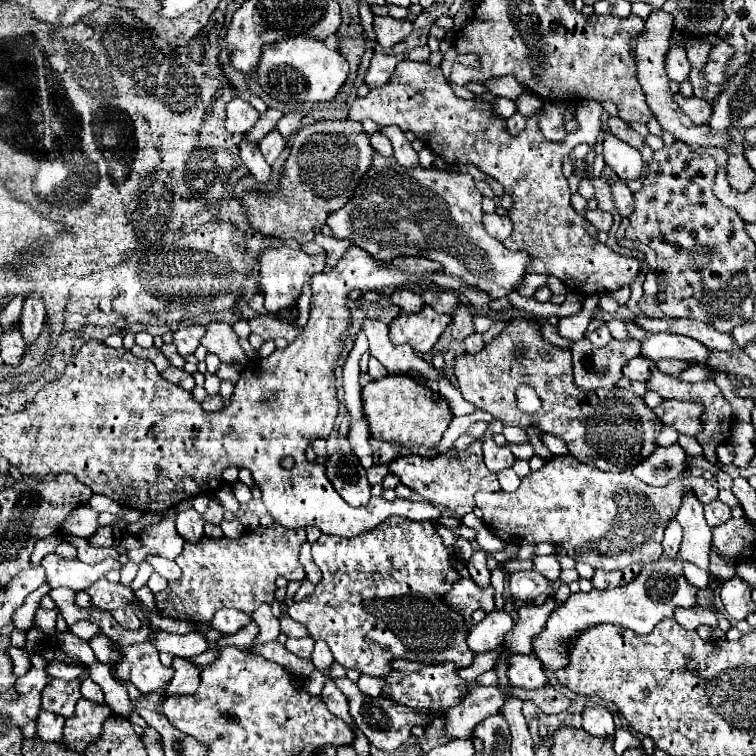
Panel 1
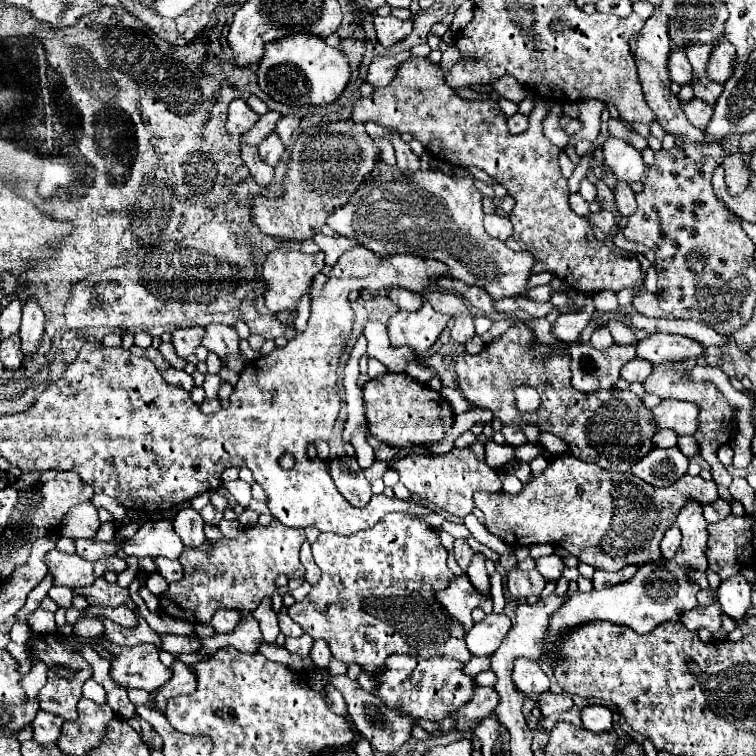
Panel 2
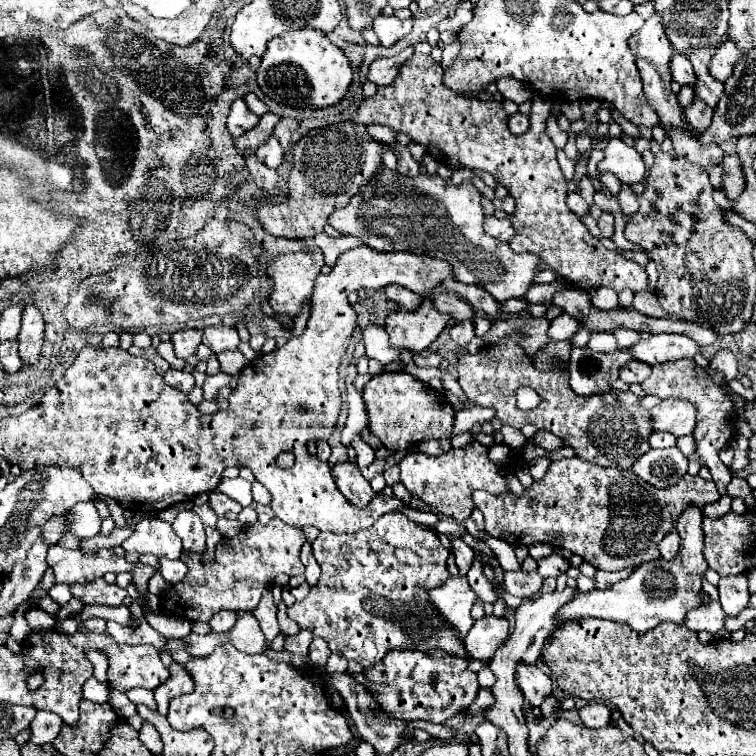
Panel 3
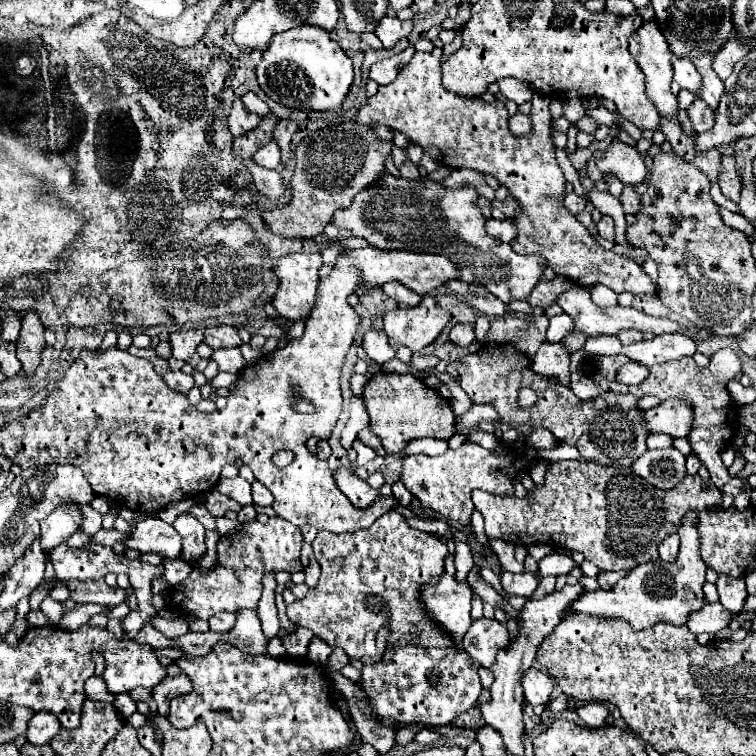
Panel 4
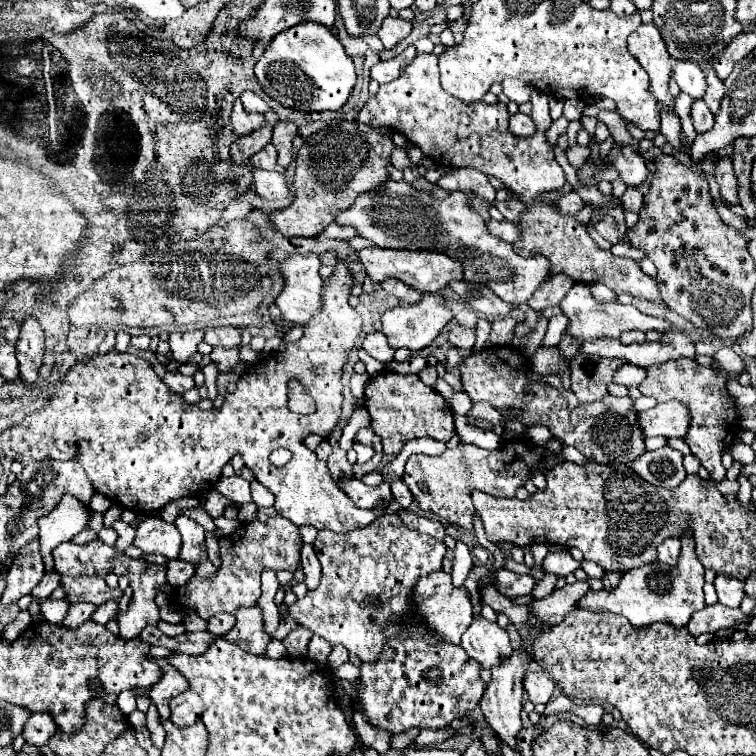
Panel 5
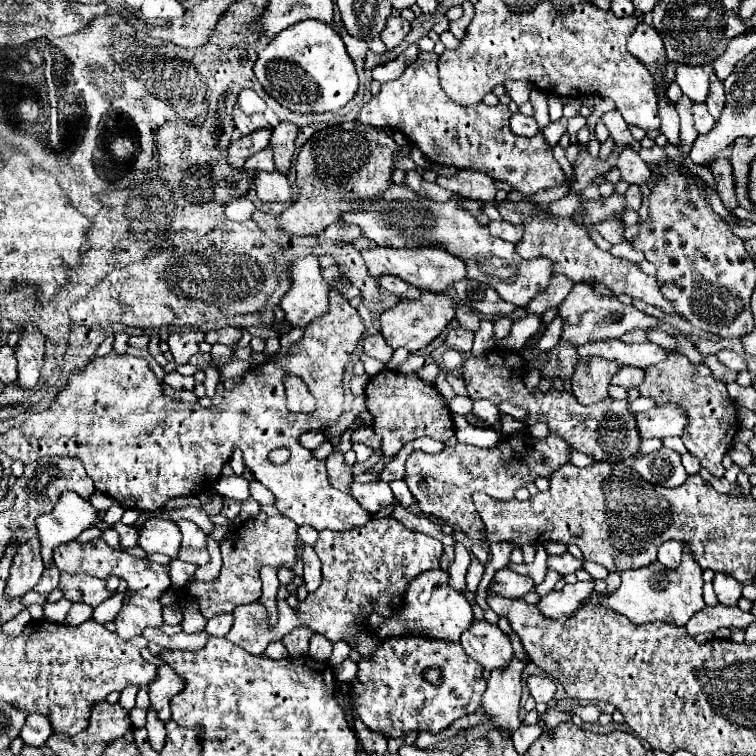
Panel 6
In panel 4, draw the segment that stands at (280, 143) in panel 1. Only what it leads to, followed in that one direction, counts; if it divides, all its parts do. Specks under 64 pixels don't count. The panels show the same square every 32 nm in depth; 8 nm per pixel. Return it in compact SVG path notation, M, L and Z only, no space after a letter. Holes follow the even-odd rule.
M268 142L266 146L262 146L254 156L256 164L268 168L268 170L278 170L280 168L280 148L276 146L276 142Z

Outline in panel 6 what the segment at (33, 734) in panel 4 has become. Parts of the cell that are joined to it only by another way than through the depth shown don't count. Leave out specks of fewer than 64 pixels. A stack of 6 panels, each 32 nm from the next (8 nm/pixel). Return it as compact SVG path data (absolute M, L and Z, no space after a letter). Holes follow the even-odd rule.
M30 714L20 730L20 738L24 740L24 744L28 746L44 746L48 736L52 734L52 726L48 722L46 716L40 714Z

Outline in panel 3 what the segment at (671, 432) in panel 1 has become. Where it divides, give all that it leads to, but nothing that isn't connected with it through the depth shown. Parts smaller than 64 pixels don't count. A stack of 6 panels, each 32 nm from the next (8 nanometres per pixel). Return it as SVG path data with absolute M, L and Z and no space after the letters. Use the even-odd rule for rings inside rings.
M654 432L648 438L648 444L650 444L650 448L672 448L672 446L676 446L676 438L668 432Z

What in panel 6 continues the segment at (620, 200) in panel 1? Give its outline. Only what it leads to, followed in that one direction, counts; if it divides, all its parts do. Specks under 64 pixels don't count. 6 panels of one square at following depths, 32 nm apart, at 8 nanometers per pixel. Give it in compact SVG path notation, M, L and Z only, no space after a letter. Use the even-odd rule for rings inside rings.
M632 184L628 190L626 190L626 208L630 210L638 210L640 204L642 204L642 192L640 192L640 186L638 184Z

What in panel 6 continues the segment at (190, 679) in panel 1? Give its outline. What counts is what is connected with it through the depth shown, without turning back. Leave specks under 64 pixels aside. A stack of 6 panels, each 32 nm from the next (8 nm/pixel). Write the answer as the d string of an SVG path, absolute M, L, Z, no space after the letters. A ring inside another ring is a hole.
M168 664L160 666L156 670L156 680L148 684L148 694L150 694L150 708L156 712L158 720L168 722L170 720L170 698L178 694L184 688L184 680L168 668Z

